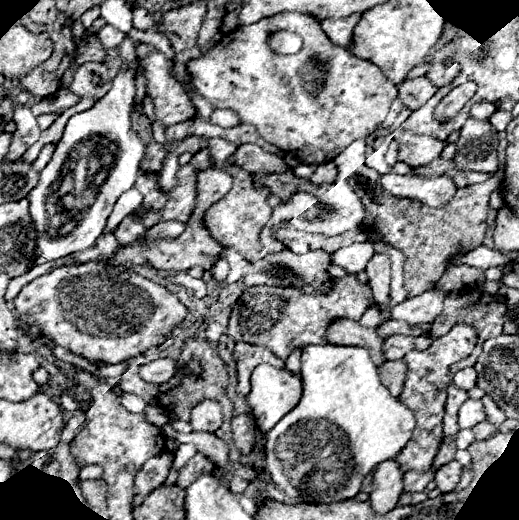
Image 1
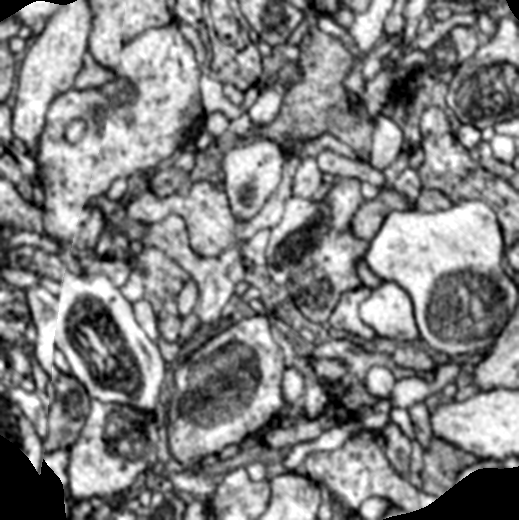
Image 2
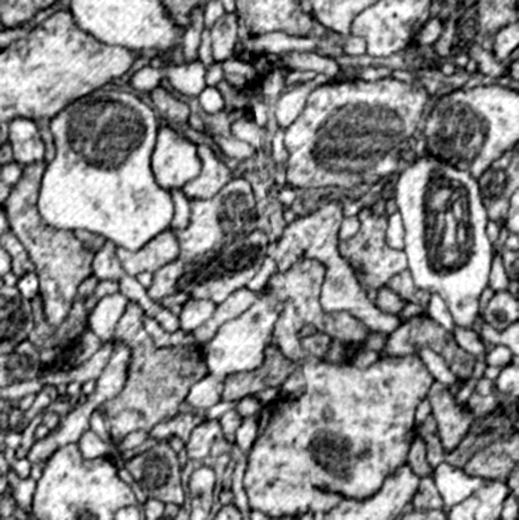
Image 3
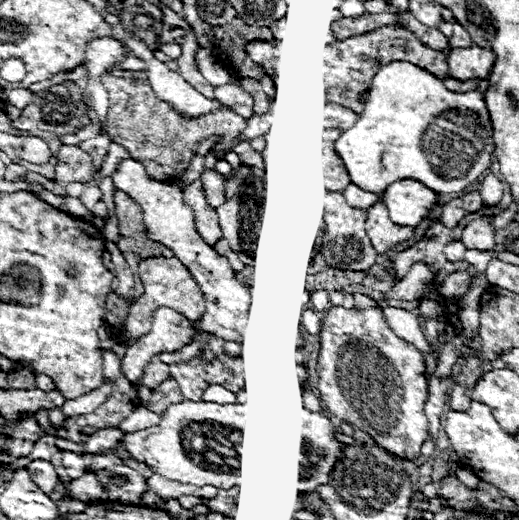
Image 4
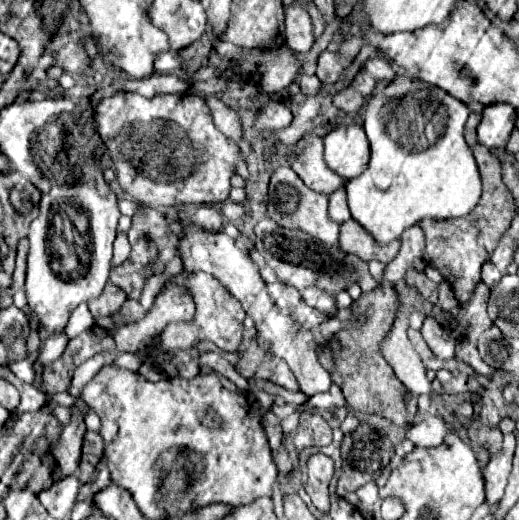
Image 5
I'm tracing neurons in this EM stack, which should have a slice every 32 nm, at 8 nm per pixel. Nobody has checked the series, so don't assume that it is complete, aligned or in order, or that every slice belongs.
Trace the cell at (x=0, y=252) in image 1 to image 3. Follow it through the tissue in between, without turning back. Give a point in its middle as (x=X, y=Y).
(x=471, y=129)

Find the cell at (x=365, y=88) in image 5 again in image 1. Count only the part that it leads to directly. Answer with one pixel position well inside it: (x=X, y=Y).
(x=243, y=431)

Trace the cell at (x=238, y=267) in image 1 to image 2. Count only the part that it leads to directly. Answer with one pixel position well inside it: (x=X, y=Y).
(x=253, y=249)

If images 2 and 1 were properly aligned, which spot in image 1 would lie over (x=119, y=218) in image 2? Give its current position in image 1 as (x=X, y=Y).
(x=200, y=133)

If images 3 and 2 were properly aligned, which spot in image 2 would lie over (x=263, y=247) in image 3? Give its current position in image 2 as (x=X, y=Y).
(x=272, y=268)

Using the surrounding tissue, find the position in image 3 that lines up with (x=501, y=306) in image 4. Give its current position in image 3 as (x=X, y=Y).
(x=249, y=14)

